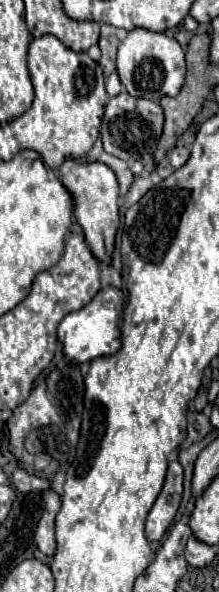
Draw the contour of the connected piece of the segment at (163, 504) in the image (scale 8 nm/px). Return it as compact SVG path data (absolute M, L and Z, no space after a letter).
M171 462L169 470L167 470L165 486L163 486L159 498L155 500L155 504L147 516L145 536L151 542L161 540L163 534L167 532L169 524L173 522L173 518L179 510L181 494L183 494L183 468L179 462Z

